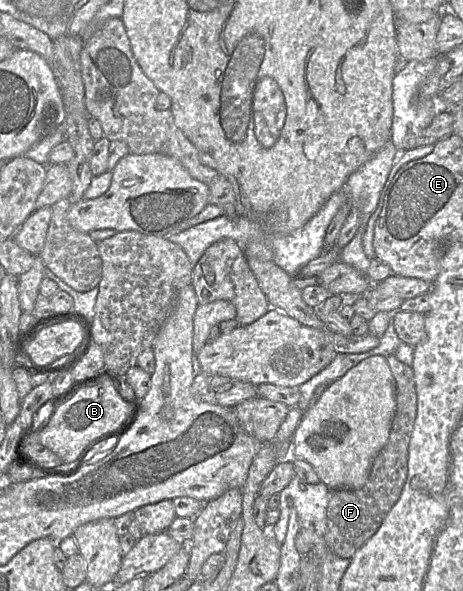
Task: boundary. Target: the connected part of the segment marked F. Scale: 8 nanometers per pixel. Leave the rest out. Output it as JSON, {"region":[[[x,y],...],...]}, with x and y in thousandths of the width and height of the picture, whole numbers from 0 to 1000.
{"region":[[[853,601],[832,604],[855,646],[855,697],[840,743],[803,783],[790,817],[771,829],[713,829],[706,858],[706,898],[702,915],[708,927],[737,944],[758,946],[769,932],[801,910],[823,890],[838,866],[860,848],[881,799],[881,756],[901,701],[901,667],[894,631],[886,619],[862,611]]]}

